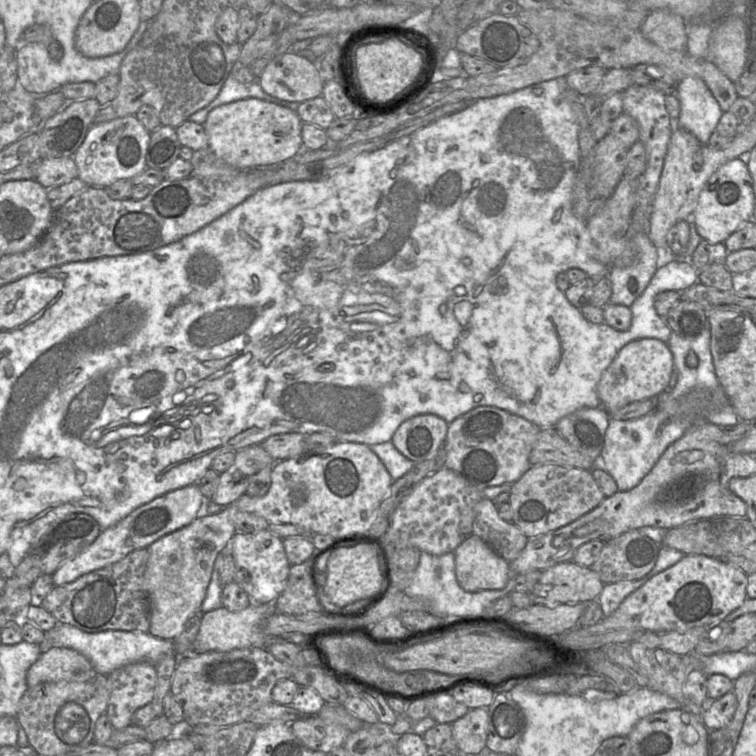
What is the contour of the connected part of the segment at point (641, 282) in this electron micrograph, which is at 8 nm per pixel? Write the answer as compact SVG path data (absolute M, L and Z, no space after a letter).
M647 232L638 233L634 243L636 256L632 265L612 268L608 273L612 286L609 303L628 308L643 293L659 267L659 251L649 240Z

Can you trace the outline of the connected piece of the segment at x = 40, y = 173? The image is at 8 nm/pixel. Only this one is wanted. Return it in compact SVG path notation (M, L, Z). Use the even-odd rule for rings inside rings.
M73 157L41 159L35 180L45 189L50 189L78 177L77 165Z

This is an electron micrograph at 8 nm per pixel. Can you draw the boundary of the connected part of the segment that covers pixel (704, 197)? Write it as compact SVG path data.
M734 158L721 165L702 189L692 214L698 235L711 244L723 243L743 224L753 220L755 195L747 163Z

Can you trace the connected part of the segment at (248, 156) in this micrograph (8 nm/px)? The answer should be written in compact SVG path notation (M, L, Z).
M248 98L218 106L212 110L204 128L209 151L229 165L252 169L282 164L303 150L302 120L288 107L256 98Z

